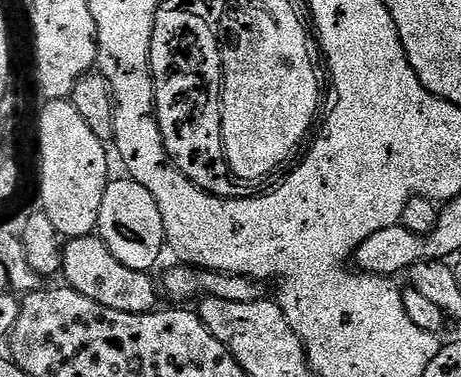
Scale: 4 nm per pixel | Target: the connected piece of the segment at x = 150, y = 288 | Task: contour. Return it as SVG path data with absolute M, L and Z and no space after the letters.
M98 235L71 238L63 246L63 251L64 267L62 277L68 280L65 282L67 282L70 288L82 295L86 295L86 299L94 299L94 303L102 303L102 307L110 307L110 311L151 313L157 308L156 289L158 293L158 285L157 282L156 285L152 282L153 274L151 272L134 271L130 267L126 267L126 263L118 263L118 259L114 259L110 247L106 247L106 243Z

